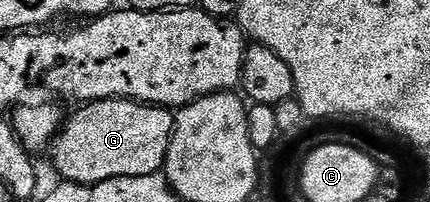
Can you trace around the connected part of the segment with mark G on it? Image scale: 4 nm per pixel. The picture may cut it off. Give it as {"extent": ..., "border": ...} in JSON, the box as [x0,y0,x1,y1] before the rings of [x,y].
{"extent":[52,98,175,186],"border":[[[105,98],[101,102],[91,102],[80,107],[78,114],[68,115],[67,121],[62,125],[60,134],[57,135],[52,147],[53,166],[62,175],[66,182],[77,182],[81,186],[94,186],[103,180],[115,180],[123,176],[151,176],[158,173],[165,165],[165,157],[169,151],[169,145],[173,139],[173,128],[175,125],[175,114],[172,109],[163,106],[151,106],[144,102],[130,102],[128,98]]]}

